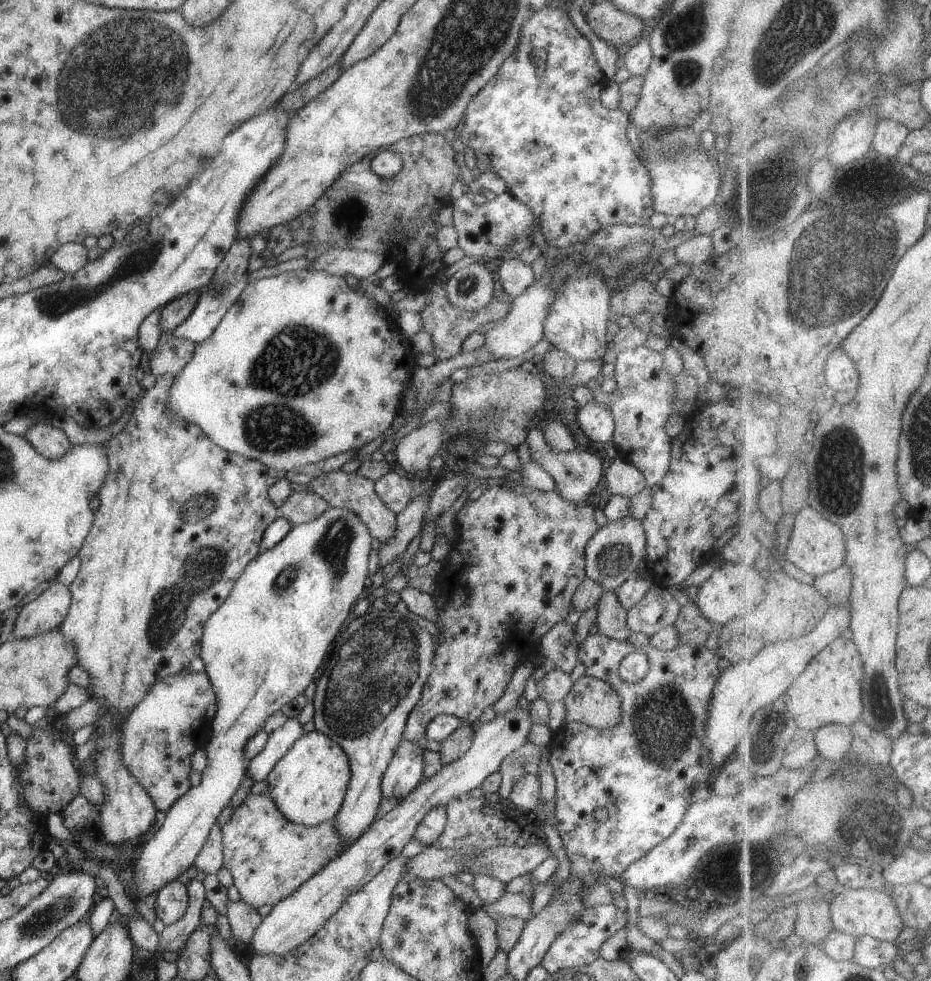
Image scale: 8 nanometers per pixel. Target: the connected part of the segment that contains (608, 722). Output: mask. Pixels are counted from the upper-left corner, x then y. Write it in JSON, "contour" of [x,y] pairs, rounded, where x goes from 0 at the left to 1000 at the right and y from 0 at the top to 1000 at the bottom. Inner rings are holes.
{"contour":[[[625,689],[615,695],[614,703],[605,714],[608,727],[606,738],[622,736],[623,738],[638,740],[639,743],[655,744],[667,735],[666,708],[653,696],[638,690]]]}

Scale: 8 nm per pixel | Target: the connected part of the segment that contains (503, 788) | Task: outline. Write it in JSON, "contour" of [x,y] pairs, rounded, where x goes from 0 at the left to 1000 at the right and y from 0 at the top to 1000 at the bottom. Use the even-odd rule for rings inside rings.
{"contour":[[[567,755],[539,776],[536,786],[540,794],[532,810],[533,814],[544,817],[546,810],[550,807],[550,803],[552,803],[552,799],[561,791],[567,788],[578,789],[581,764],[582,760],[574,759]]]}

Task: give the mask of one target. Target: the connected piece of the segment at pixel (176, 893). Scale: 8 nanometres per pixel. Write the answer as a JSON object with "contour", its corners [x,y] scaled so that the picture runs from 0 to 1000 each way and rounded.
{"contour":[[[193,898],[182,899],[168,913],[168,932],[177,943],[186,943],[200,932],[203,923],[201,903]]]}

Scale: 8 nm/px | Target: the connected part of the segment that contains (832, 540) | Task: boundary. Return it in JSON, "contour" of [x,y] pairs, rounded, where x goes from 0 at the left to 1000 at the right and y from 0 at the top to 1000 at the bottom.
{"contour":[[[869,515],[856,525],[850,556],[841,569],[855,577],[859,577],[859,580],[864,581],[870,588],[883,589],[883,587],[890,586],[907,577],[910,573],[910,565],[911,548],[908,545],[908,540],[887,528],[886,524]]]}

